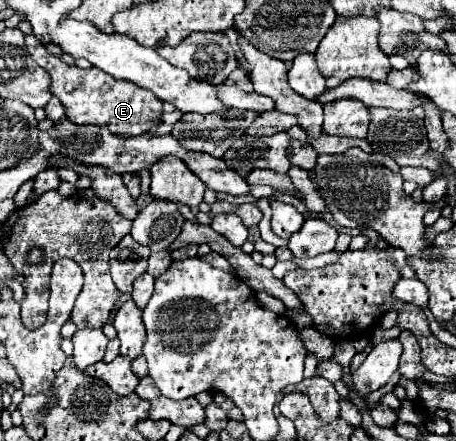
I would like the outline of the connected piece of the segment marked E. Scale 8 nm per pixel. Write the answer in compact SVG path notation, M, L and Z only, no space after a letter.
M26 35L26 49L30 57L50 73L50 91L62 101L66 107L66 117L76 123L92 123L98 127L110 129L114 135L120 137L134 137L146 133L150 127L160 123L162 103L154 97L154 93L122 79L114 79L102 69L80 69L76 65L66 65L58 57L50 55L46 47L34 37Z

